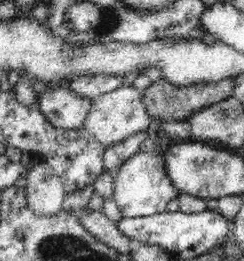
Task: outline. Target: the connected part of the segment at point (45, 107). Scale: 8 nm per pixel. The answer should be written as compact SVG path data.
M68 81L38 94L38 110L51 125L61 129L79 129L91 107L91 99L77 95L68 88Z

